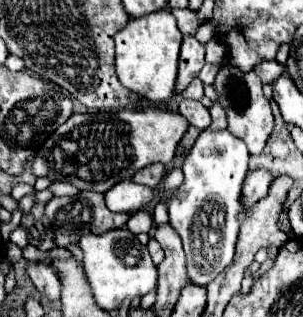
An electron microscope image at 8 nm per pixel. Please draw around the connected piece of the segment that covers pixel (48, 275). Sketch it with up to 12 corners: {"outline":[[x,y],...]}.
{"outline":[[29,263],[27,273],[41,295],[57,301],[63,289],[51,265]]}

